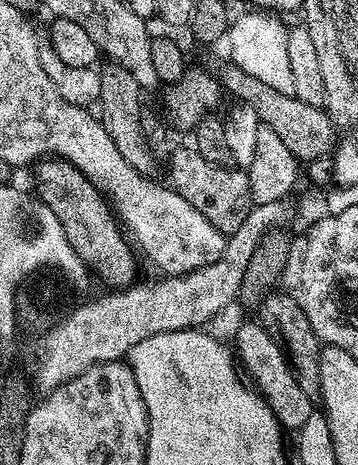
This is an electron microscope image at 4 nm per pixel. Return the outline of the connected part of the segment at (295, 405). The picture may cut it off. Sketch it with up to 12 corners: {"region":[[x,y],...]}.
{"region":[[259,321],[233,349],[280,428],[313,412],[287,352]]}

